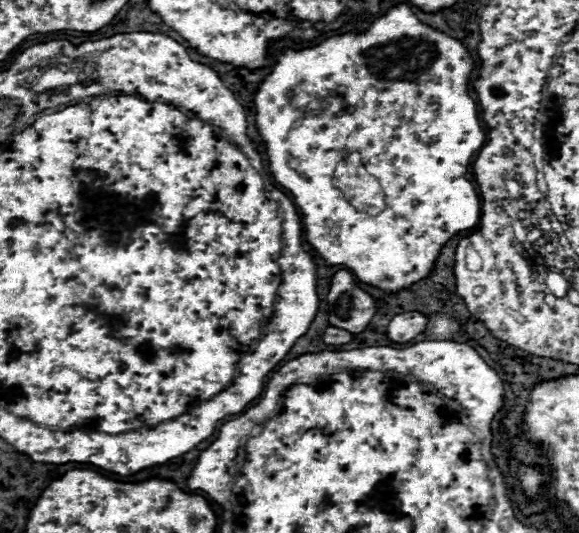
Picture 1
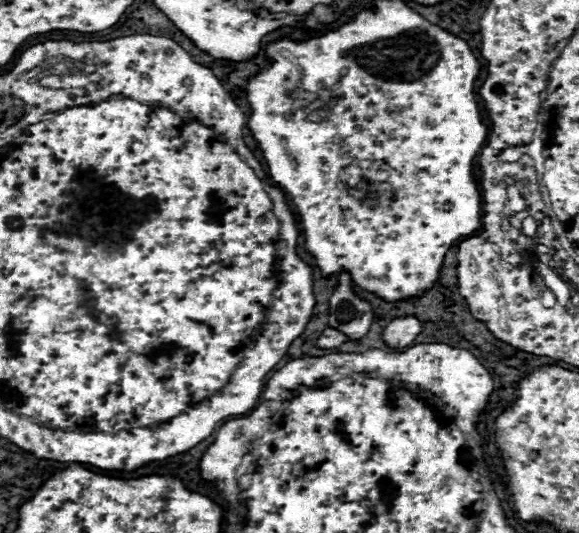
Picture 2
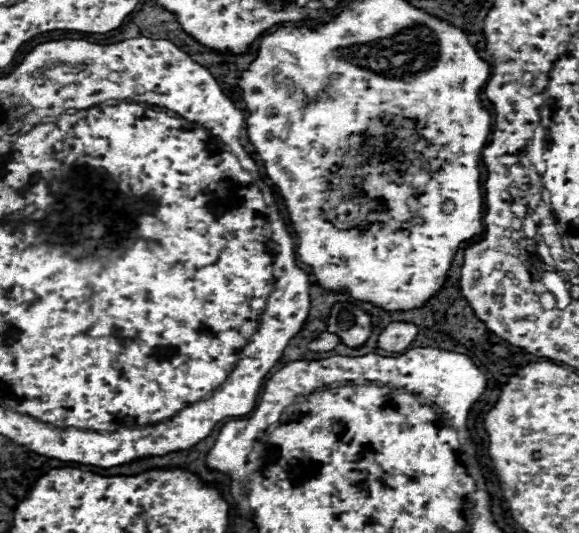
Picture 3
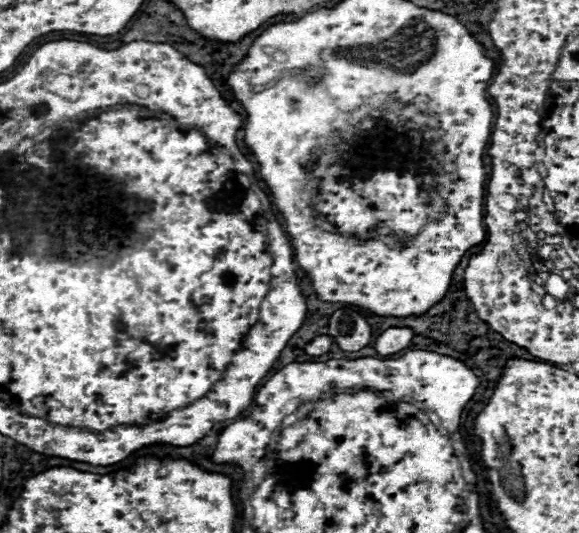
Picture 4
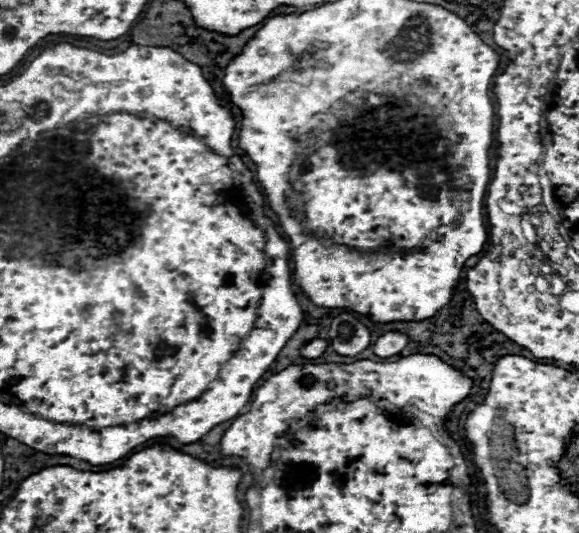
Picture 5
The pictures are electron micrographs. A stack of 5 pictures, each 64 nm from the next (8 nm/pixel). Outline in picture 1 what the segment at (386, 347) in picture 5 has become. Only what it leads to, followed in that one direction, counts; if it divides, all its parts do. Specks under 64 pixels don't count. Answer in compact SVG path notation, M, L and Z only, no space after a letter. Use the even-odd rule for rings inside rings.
M406 312L406 314L398 314L390 320L386 336L388 340L396 342L396 344L406 344L412 338L416 338L418 334L424 332L428 324L428 318L420 312Z

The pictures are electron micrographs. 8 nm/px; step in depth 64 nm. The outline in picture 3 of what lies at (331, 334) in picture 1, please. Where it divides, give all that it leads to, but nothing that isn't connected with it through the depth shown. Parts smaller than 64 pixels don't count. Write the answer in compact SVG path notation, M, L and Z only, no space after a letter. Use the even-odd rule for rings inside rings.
M322 332L318 338L314 338L308 348L312 352L328 352L332 348L336 348L340 344L340 338L336 334L330 334L330 332Z

